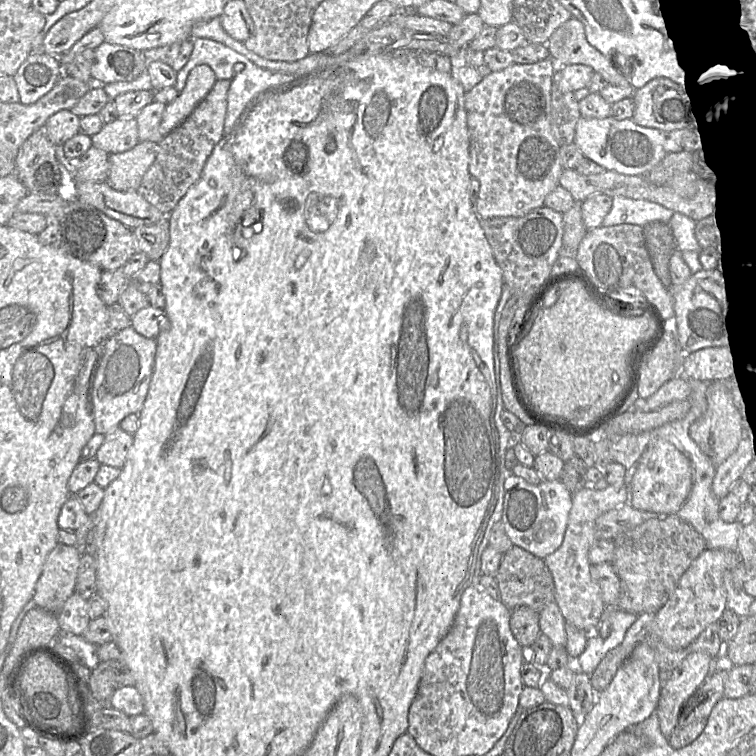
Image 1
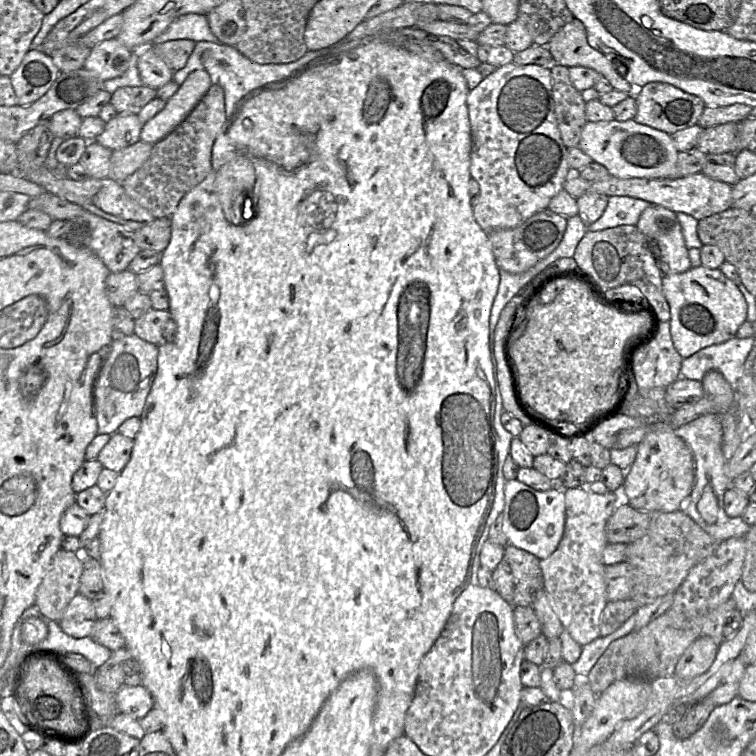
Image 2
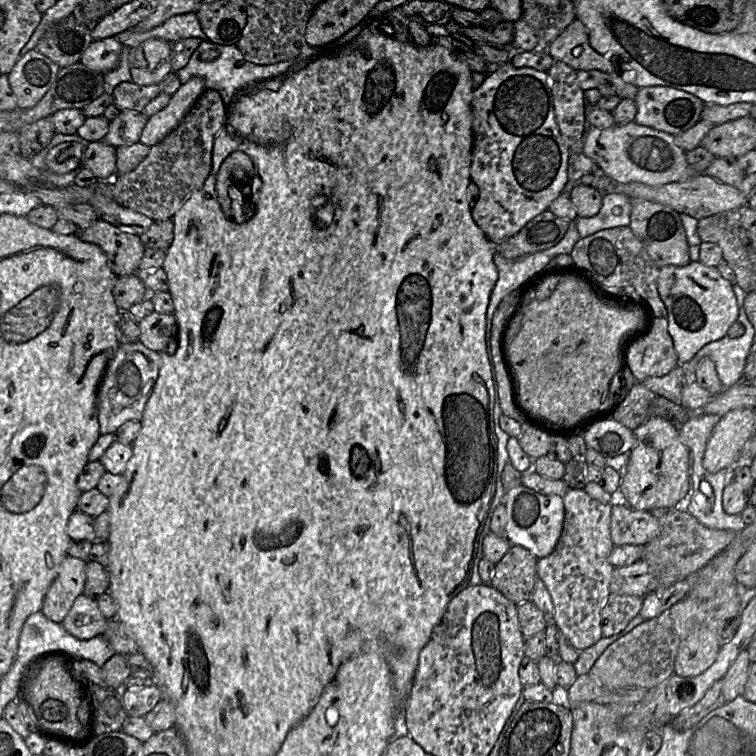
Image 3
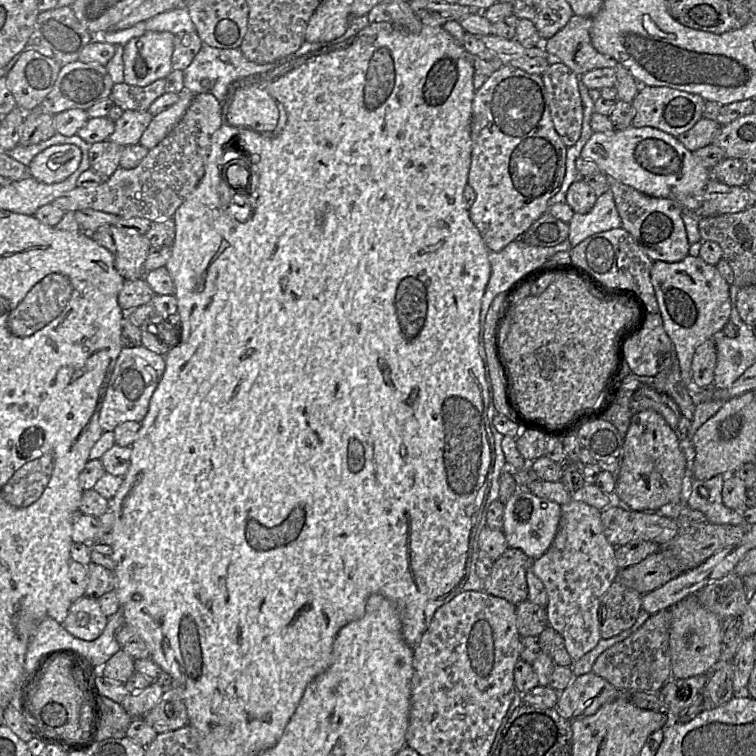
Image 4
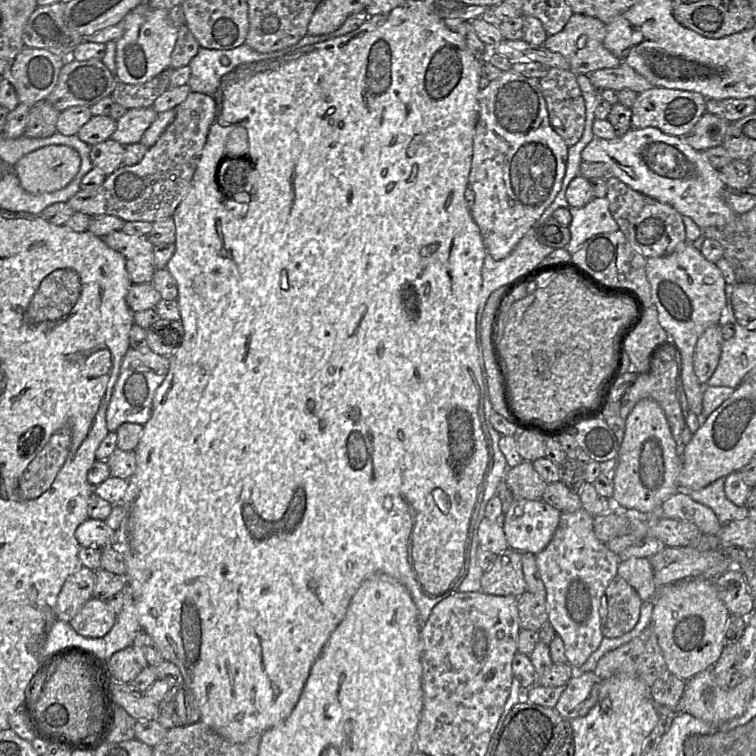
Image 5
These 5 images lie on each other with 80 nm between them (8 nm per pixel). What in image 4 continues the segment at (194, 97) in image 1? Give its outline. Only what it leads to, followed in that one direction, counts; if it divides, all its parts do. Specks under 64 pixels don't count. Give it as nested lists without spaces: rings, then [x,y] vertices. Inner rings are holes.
[[[183,89],[179,94],[179,100],[153,116],[148,127],[143,132],[140,143],[147,149],[155,147],[180,121],[187,108],[191,104],[194,94]]]

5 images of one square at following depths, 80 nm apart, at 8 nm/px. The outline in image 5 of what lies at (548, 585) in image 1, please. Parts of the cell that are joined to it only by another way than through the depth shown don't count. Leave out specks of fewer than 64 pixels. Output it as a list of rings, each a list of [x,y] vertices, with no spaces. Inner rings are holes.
[[[507,548],[496,555],[493,566],[481,577],[481,591],[496,596],[521,596],[527,591],[522,552]]]

